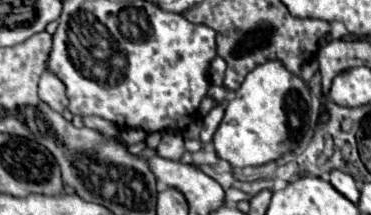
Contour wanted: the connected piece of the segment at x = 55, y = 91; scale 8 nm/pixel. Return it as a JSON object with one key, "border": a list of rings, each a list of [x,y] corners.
{"border":[[[45,70],[41,74],[39,98],[57,112],[63,112],[67,108],[67,104],[69,104],[67,96],[65,96],[65,84],[51,70]]]}

